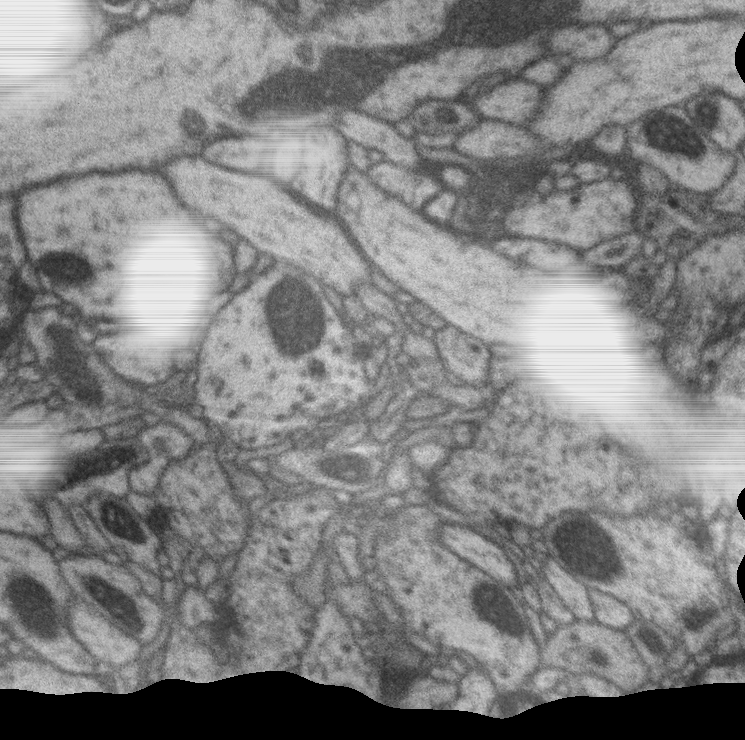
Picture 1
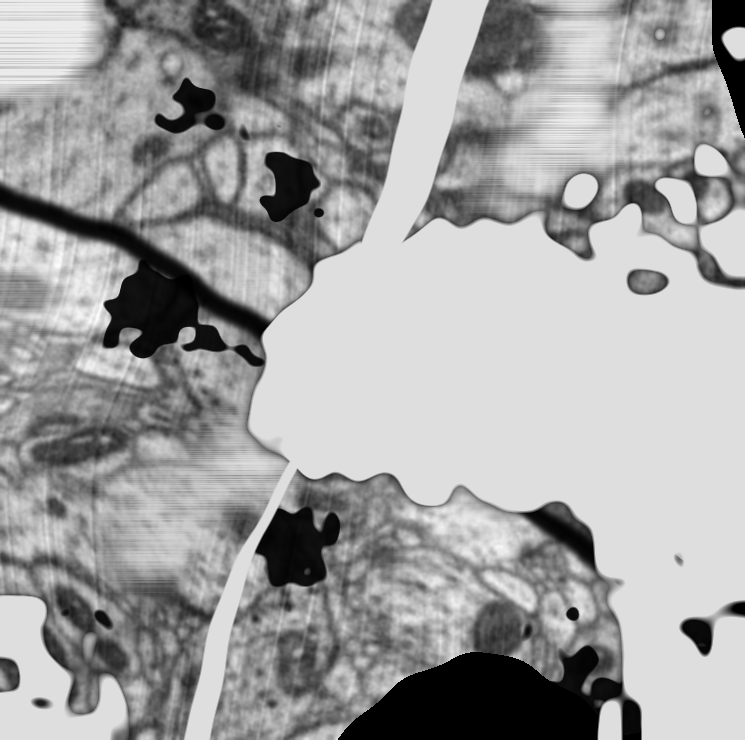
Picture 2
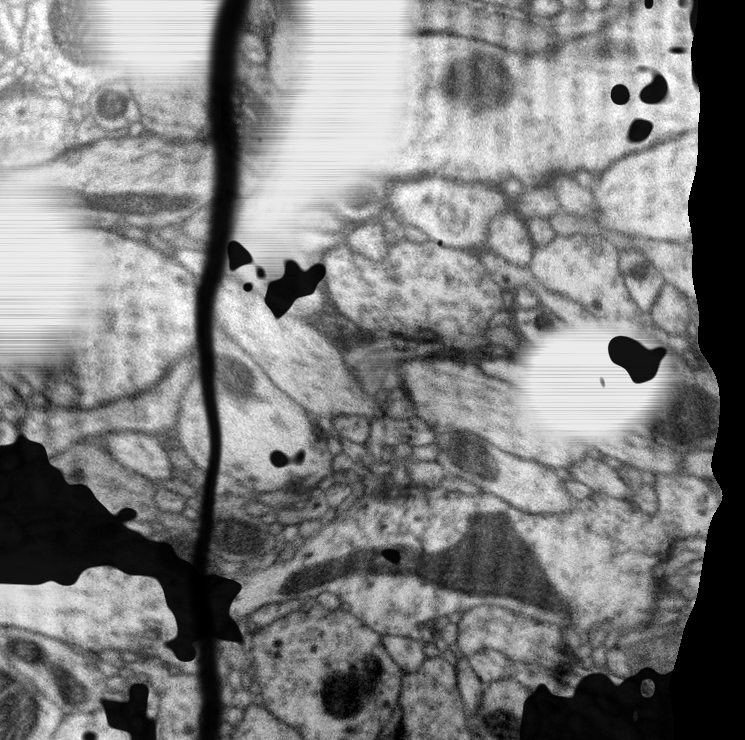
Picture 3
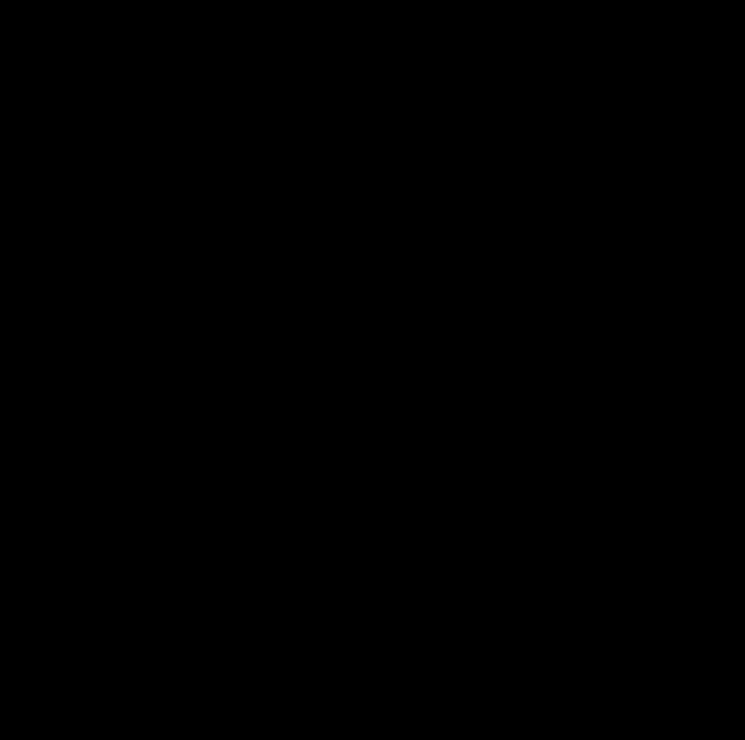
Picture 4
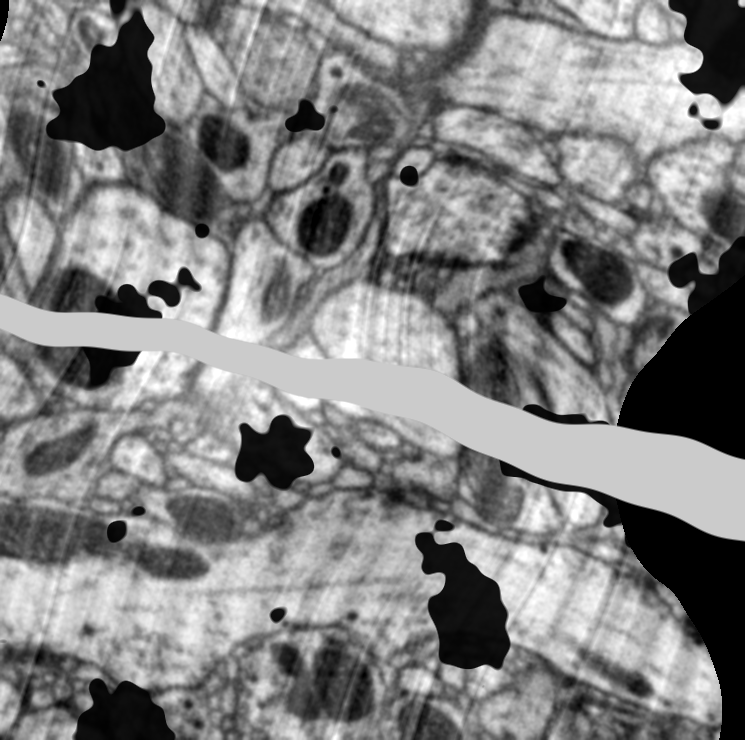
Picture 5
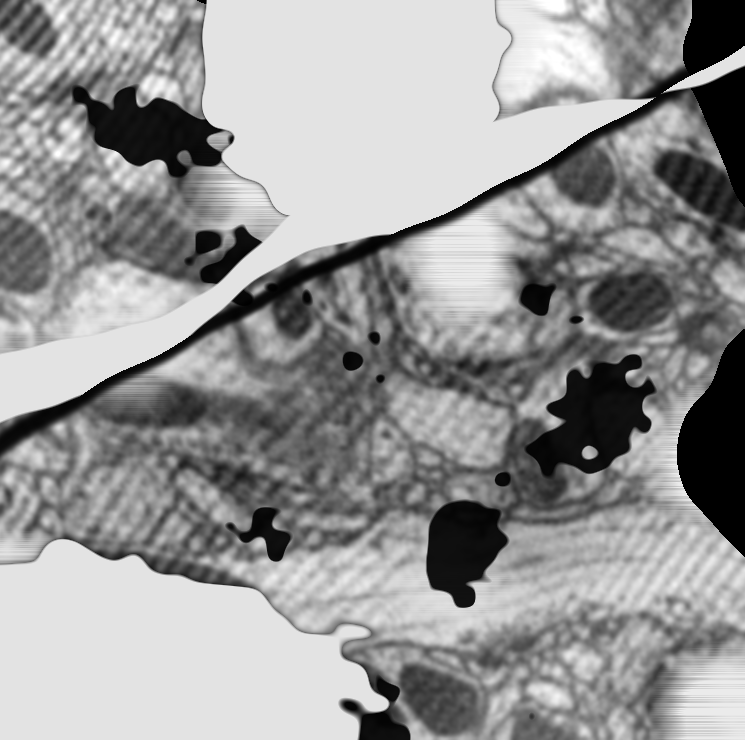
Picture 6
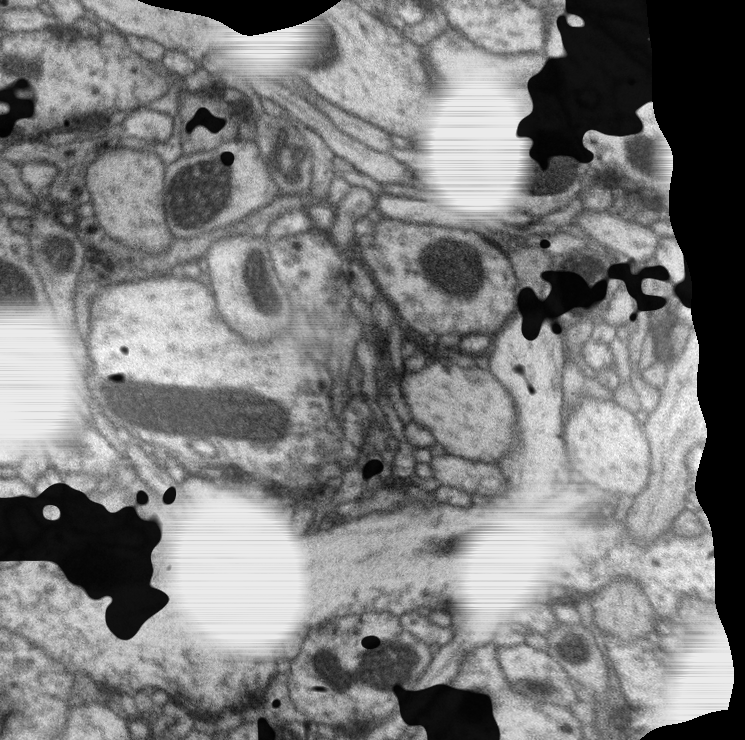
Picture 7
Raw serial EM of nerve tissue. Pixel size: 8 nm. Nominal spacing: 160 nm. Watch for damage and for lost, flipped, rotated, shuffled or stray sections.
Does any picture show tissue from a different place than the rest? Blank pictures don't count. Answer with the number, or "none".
none

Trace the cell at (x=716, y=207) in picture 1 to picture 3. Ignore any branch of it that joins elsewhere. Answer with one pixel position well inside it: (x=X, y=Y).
(x=670, y=314)

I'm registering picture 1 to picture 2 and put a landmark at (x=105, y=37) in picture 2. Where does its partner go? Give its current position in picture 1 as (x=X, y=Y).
(x=198, y=3)

